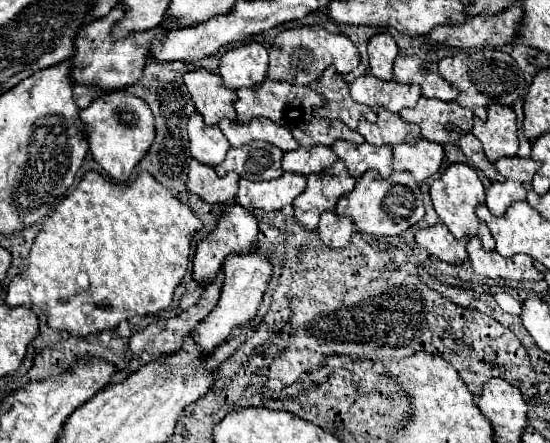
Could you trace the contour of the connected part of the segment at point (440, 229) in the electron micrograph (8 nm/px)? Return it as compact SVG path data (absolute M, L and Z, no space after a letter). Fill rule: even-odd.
M439 223L435 227L419 229L415 233L415 241L417 241L417 245L425 247L429 251L429 255L433 255L433 257L437 257L445 263L461 265L461 263L467 261L465 245L467 245L469 237L455 239L443 223Z

